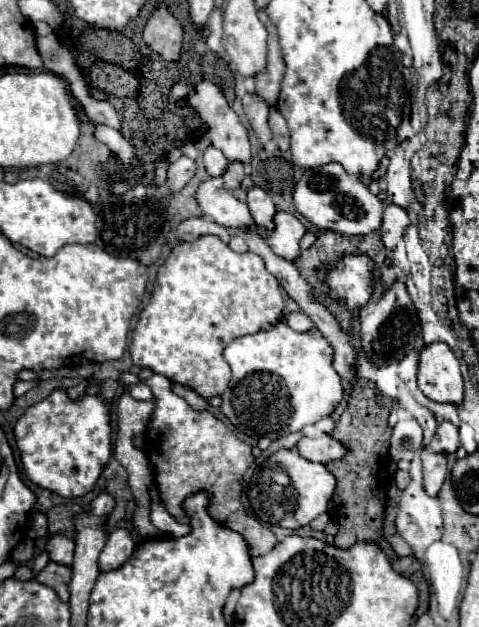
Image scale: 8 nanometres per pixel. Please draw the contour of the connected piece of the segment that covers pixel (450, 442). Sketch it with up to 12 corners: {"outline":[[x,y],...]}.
{"outline":[[439,422],[429,448],[453,454],[459,448],[459,430],[451,422]]}

